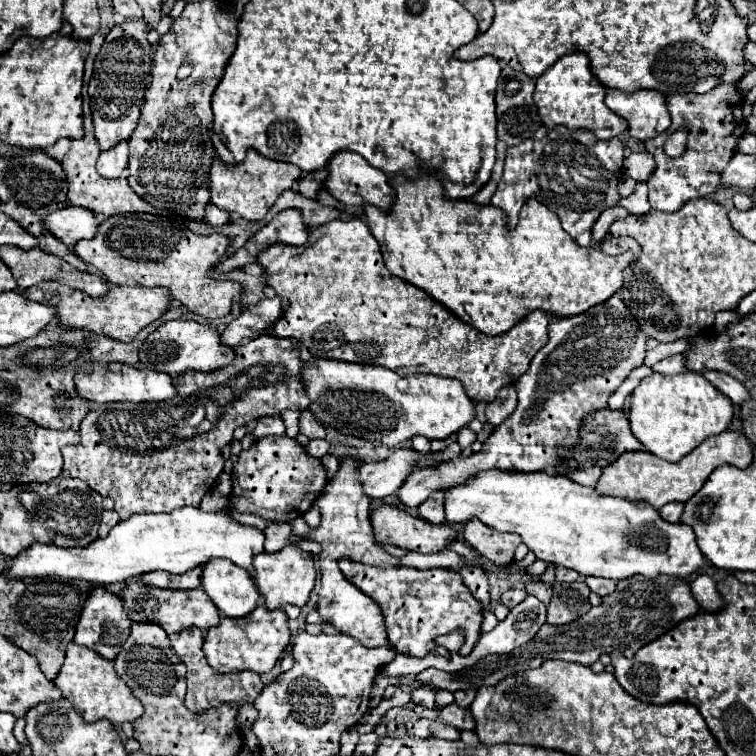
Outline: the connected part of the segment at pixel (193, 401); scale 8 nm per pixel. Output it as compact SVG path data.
M262 333L260 337L252 339L250 343L236 347L236 357L228 367L216 369L216 373L192 373L192 371L182 373L176 379L178 395L174 399L170 399L170 401L158 401L158 403L106 403L106 405L98 405L96 409L92 409L84 417L84 421L80 423L80 431L78 431L80 437L82 437L80 443L62 449L64 471L70 473L70 477L84 479L102 497L112 497L114 499L114 511L120 515L120 519L128 519L128 517L132 517L136 513L170 513L170 511L174 511L178 507L186 507L186 505L198 507L198 503L204 497L204 493L208 493L214 487L218 475L224 469L224 457L220 453L232 441L234 429L238 425L246 425L248 421L260 419L264 415L278 415L282 409L304 411L308 407L310 401L308 401L308 395L306 395L306 389L304 389L300 373L302 373L302 359L300 359L300 347L296 345L296 341L294 339L280 339L280 337L272 335L272 333Z

